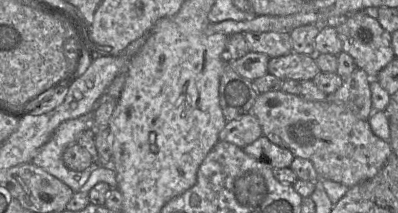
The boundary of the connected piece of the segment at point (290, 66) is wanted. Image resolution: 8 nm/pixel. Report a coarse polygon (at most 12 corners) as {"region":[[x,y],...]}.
{"region":[[315,55],[271,58],[268,73],[282,81],[312,80]]}

